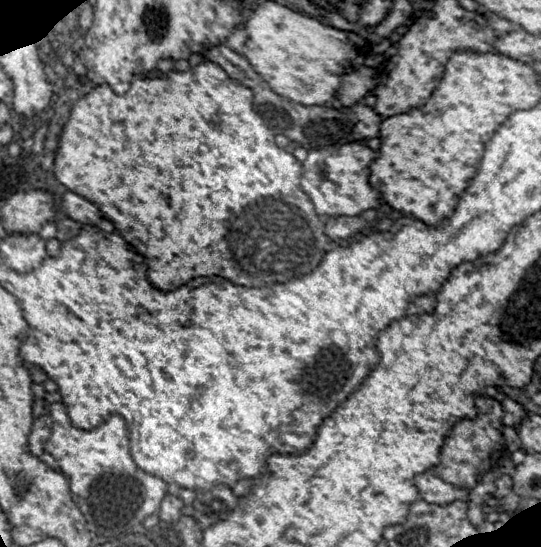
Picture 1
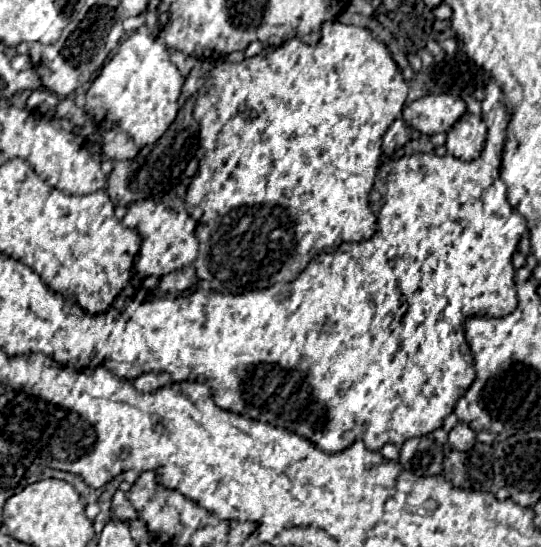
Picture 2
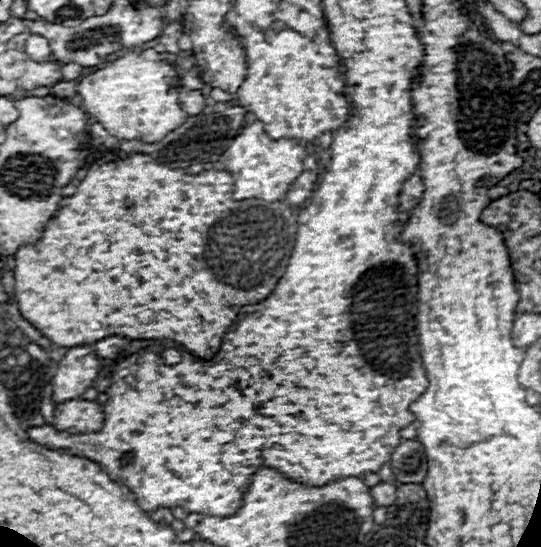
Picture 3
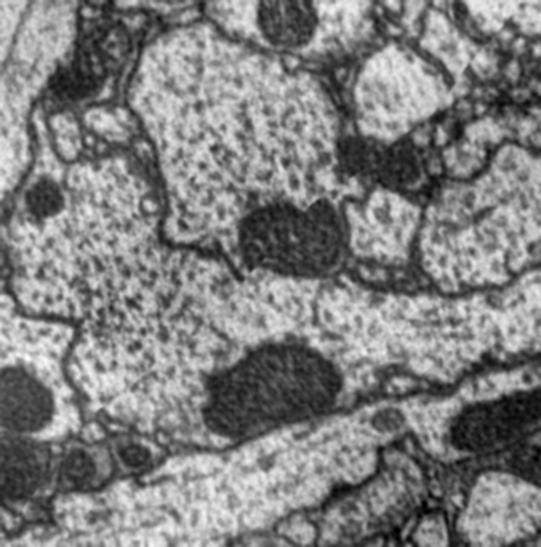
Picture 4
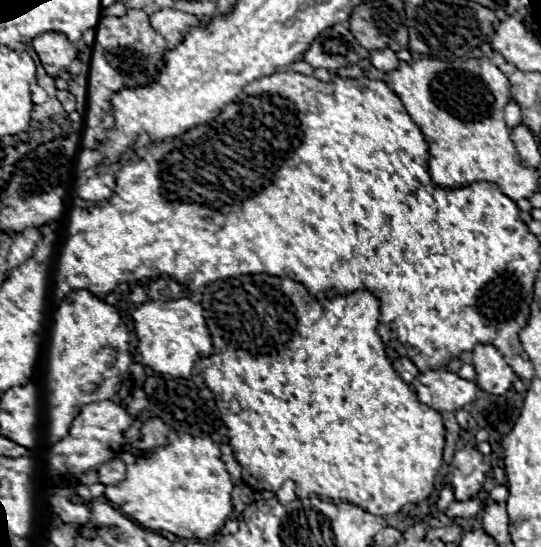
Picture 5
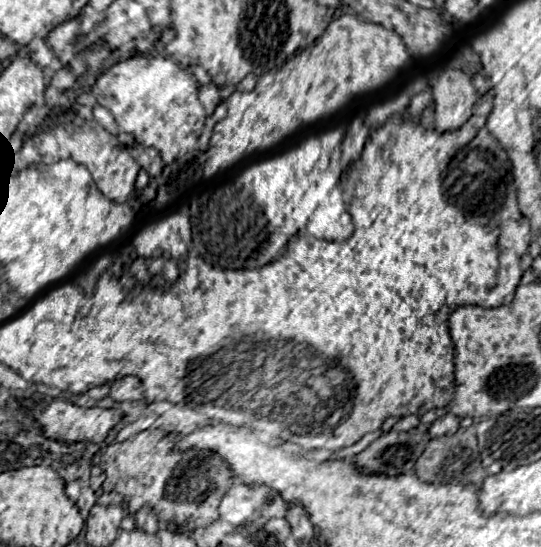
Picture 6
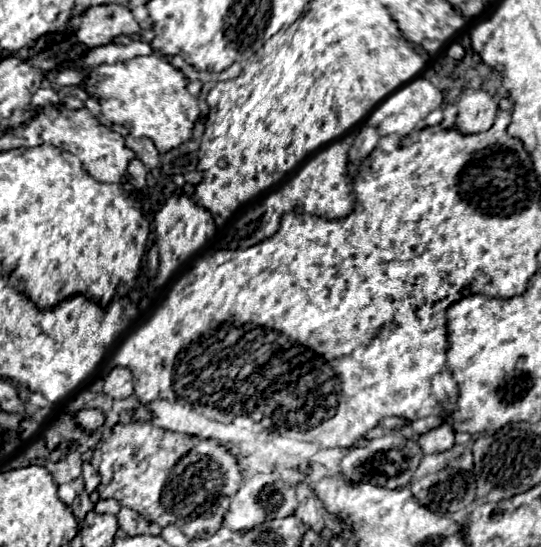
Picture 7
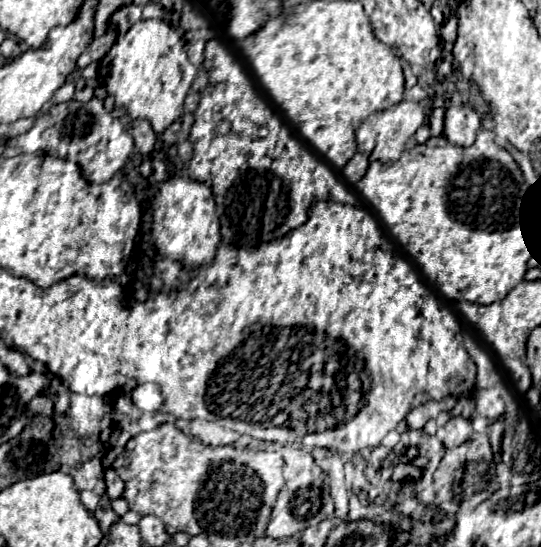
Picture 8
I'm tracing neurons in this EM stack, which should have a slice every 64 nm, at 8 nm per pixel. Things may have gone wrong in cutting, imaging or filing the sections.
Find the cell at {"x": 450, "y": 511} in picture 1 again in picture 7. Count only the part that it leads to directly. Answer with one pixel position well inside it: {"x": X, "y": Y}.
{"x": 278, "y": 541}

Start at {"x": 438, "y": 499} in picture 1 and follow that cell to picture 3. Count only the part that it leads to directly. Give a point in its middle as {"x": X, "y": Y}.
{"x": 528, "y": 327}

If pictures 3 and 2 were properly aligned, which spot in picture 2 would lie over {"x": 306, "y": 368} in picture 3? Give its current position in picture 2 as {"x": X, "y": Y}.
{"x": 350, "y": 332}

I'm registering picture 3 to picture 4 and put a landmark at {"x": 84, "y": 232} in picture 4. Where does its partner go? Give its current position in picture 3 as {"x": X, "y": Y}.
{"x": 170, "y": 430}

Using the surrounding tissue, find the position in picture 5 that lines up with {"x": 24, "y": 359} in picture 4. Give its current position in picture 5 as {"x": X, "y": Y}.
{"x": 471, "y": 136}

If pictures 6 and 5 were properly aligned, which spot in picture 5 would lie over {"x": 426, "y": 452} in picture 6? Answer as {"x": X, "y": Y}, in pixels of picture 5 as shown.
{"x": 355, "y": 36}

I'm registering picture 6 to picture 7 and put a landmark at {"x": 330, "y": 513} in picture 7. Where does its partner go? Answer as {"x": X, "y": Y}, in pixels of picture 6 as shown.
{"x": 326, "y": 518}

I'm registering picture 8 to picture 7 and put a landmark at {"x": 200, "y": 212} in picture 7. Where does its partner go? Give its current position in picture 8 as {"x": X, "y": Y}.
{"x": 196, "y": 188}

